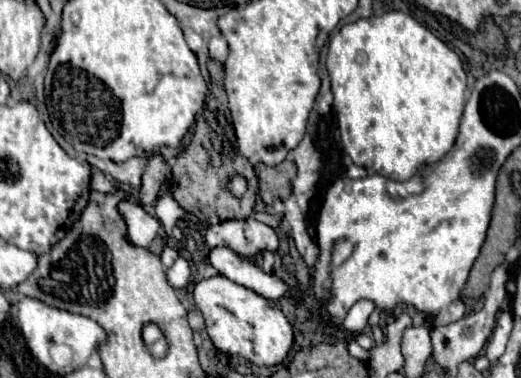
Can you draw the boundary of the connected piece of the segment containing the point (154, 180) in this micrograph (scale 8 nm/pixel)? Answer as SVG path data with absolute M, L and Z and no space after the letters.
M160 153L150 155L146 169L144 169L144 175L142 175L142 189L138 193L138 199L142 205L156 201L162 183L166 183L166 179L168 179L168 173L170 173L168 161Z

